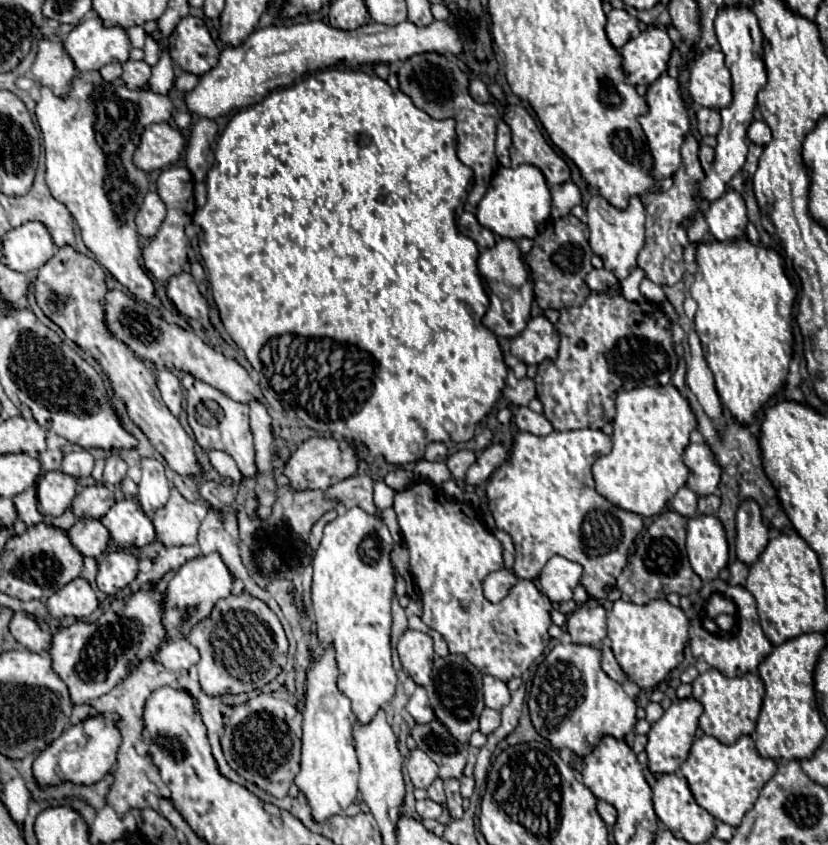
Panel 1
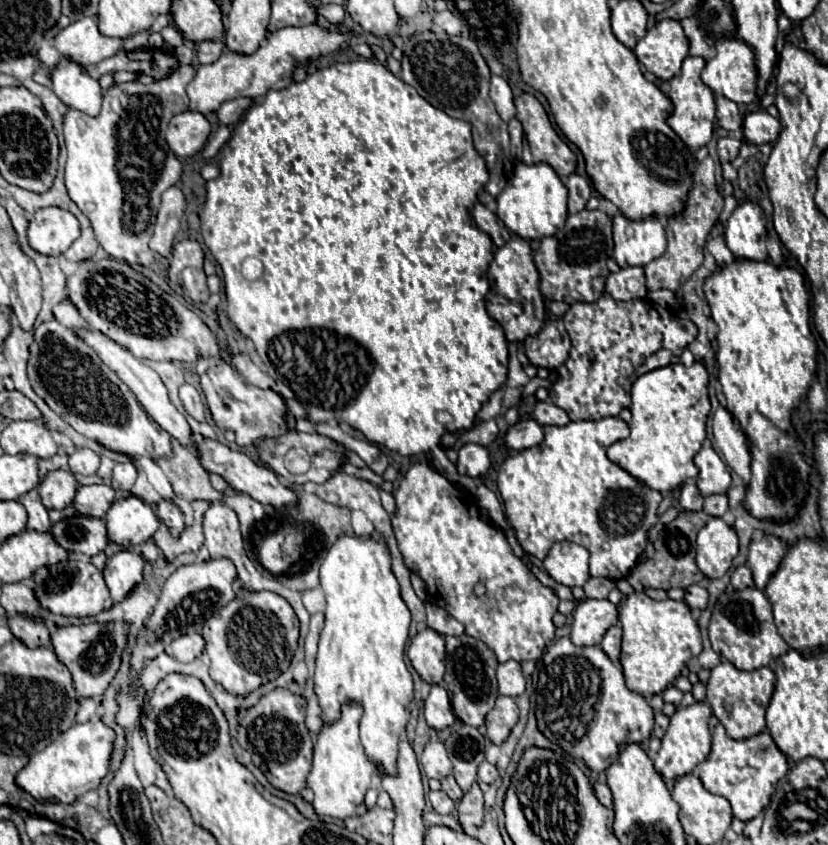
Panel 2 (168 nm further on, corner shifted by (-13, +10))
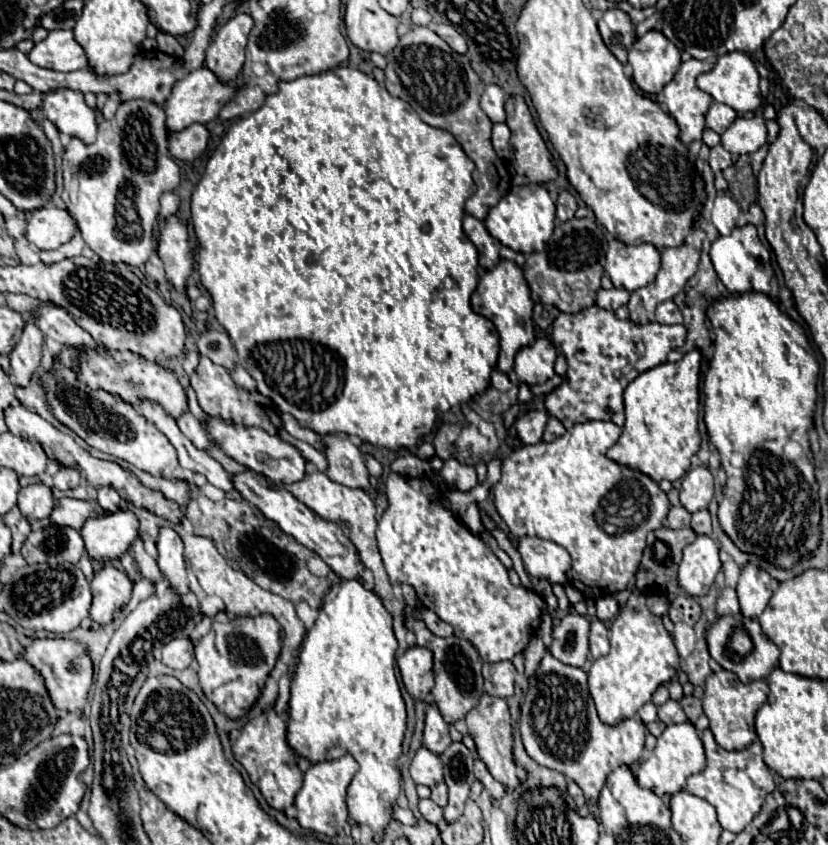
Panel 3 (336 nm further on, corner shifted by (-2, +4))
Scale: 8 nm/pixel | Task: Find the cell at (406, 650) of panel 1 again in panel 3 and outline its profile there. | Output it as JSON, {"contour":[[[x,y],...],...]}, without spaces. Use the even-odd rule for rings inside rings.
{"contour":[[[414,645],[404,655],[398,657],[398,667],[408,693],[418,701],[426,701],[426,697],[430,695],[430,689],[434,687],[432,651],[426,647]]]}

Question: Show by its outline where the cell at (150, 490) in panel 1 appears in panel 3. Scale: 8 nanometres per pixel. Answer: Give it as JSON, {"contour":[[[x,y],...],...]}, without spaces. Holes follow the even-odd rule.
{"contour":[[[160,527],[156,547],[158,547],[158,567],[170,579],[170,585],[176,587],[176,591],[180,593],[188,591],[188,577],[182,559],[184,545],[180,535],[170,527]]]}

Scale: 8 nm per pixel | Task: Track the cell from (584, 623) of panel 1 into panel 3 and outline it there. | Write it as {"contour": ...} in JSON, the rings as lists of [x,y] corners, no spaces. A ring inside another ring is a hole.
{"contour":[[[570,611],[554,629],[552,629],[552,645],[550,651],[562,663],[584,667],[588,657],[588,635],[590,621],[576,611]]]}

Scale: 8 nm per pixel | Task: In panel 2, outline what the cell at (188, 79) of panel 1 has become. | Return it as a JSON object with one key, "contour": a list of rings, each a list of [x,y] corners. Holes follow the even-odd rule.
{"contour":[[[203,41],[199,43],[197,47],[197,57],[199,57],[199,63],[205,65],[205,63],[213,63],[219,59],[219,55],[223,53],[225,45],[223,41]]]}

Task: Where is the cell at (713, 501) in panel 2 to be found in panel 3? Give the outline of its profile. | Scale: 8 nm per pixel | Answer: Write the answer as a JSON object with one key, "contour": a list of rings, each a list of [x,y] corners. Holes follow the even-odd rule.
{"contour":[[[700,509],[696,513],[692,513],[692,523],[690,527],[696,531],[696,533],[702,533],[702,535],[708,535],[712,531],[712,523],[710,523],[710,511],[708,509]]]}

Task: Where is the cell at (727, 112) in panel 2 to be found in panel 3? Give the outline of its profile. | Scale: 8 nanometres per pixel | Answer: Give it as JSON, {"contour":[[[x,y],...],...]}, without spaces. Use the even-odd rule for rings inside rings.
{"contour":[[[712,103],[706,113],[706,127],[716,131],[718,135],[722,135],[736,117],[738,117],[738,113],[732,107],[722,105],[722,103]]]}

